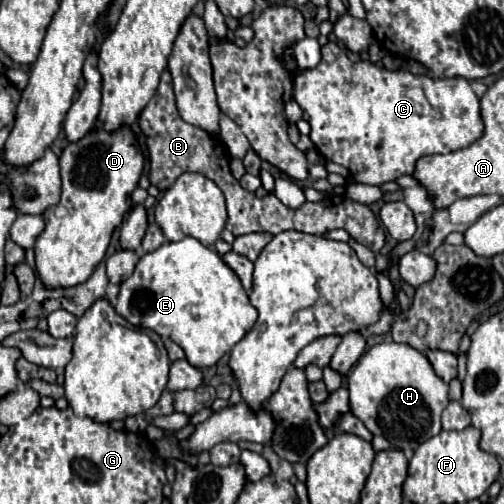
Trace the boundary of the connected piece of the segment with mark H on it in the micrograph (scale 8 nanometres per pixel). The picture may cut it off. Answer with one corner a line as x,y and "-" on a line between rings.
384,341
370,347
348,375
350,413
358,417
372,435
382,435
404,453
440,433
440,413
448,405
448,385
434,373
422,351
410,345

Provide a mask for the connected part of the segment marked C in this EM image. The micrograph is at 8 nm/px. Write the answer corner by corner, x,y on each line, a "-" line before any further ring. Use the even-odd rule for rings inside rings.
336,43
322,47
322,61
318,67
294,75
294,99
308,115
312,129
310,139
318,153
326,161
334,161
348,169
348,181
332,187
330,195
344,195
350,183
368,183
380,187
388,181
396,181
402,175
412,175
420,157
462,149
480,139
484,133
480,99
474,95
464,77
432,79
404,71
386,71
370,61
352,63

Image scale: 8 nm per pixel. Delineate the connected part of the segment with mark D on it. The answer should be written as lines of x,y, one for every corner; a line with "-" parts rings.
122,125
116,131
106,131
102,127
92,127
82,139
76,143
68,143
66,149
60,155
60,173
62,173
62,195
60,201
44,211
46,227
36,239
34,251
36,251
36,271
44,285
50,289
56,287
72,287
78,283
84,283
96,265
106,255
110,237
114,229
122,223
124,215
132,207
132,191
138,187
140,175
144,169
144,153
138,147
136,133

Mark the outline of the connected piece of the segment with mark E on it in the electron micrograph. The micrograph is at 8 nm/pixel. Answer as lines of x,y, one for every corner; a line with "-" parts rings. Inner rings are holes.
184,237
176,243
164,243
160,249
140,257
134,273
120,285
116,313
134,327
156,331
158,335
178,343
184,349
188,363
198,369
216,365
222,355
228,353
254,327
258,317
238,275
224,263
224,259
216,251
204,247
194,237

